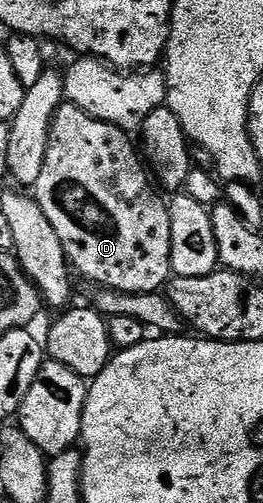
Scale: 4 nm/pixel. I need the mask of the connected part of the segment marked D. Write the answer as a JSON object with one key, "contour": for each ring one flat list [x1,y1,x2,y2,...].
{"contour":[[63,103,50,128,50,142,44,155,44,171,40,171,36,186,36,200,44,215,48,215,48,223,56,227,56,235,60,235,60,243,77,274,79,271,106,291,156,293,172,277,170,206,167,198,158,194,159,186,139,146,136,141,134,146,130,137,133,136,127,130,96,119,80,107]]}

